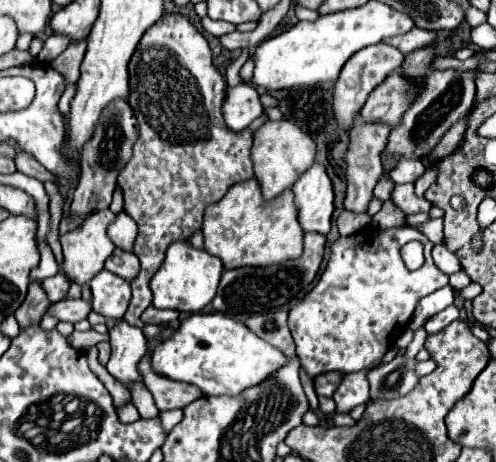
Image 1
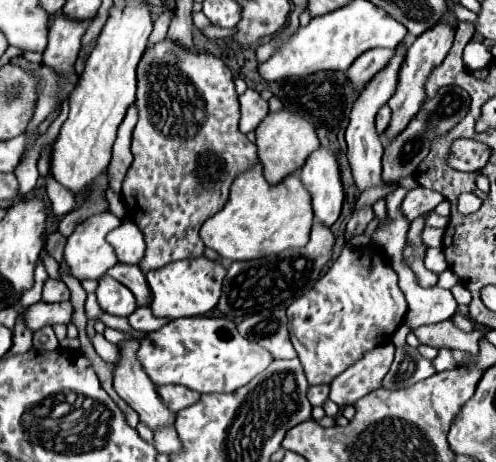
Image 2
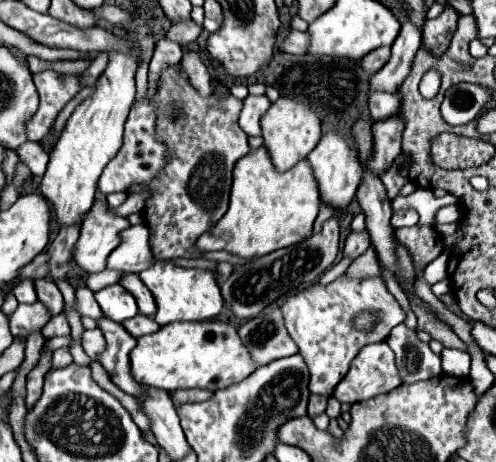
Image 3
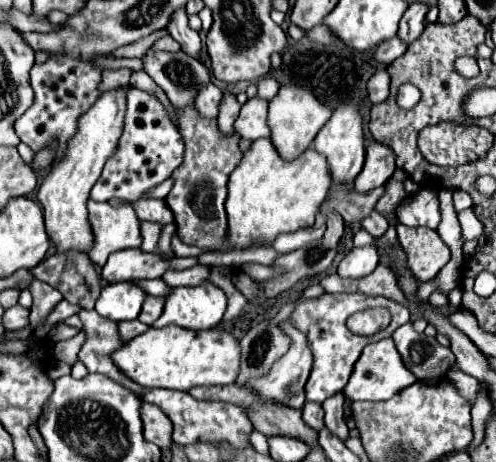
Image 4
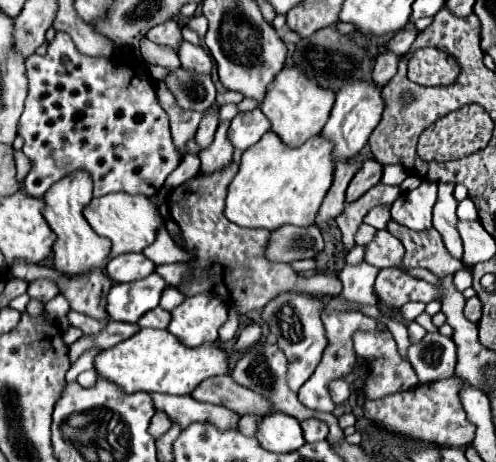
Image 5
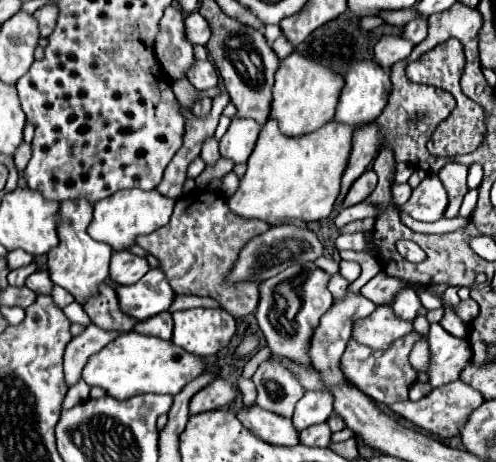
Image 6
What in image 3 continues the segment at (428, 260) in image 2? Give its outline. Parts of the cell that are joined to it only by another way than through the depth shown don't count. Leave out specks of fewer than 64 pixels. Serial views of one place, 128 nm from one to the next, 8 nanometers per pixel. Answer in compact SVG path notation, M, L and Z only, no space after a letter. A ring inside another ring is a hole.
M446 254L438 256L436 262L430 264L428 270L424 270L424 280L426 280L430 286L436 284L436 282L440 282L440 280L444 280L444 278L448 278L448 256L446 256Z

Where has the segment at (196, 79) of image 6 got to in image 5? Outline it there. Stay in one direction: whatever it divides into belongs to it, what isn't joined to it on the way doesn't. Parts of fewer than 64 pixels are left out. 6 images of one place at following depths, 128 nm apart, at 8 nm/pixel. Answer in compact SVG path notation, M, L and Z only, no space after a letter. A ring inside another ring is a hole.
M182 42L178 48L178 56L182 62L182 68L196 72L196 74L206 74L210 76L212 72L212 58L208 52L204 52L202 46L192 46L190 42Z

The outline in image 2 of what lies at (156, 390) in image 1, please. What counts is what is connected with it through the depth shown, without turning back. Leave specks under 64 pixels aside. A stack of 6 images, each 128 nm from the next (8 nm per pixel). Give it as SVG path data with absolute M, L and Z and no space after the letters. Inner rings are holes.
M184 386L160 388L160 394L164 396L164 402L168 402L168 408L172 408L172 412L188 408L190 404L196 404L200 400L198 392L194 392L190 388L184 388Z

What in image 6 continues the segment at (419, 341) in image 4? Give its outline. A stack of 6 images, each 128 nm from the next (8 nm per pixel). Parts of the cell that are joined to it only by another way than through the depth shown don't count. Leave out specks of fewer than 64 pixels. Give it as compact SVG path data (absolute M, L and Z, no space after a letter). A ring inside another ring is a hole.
M430 324L428 344L432 352L432 364L428 370L430 386L440 388L458 380L472 356L472 352L468 352L468 342L454 338L440 324Z

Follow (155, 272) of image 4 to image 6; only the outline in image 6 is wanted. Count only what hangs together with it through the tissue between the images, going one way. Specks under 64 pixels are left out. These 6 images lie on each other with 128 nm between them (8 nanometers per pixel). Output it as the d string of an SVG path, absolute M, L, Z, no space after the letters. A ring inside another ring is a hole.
M114 252L110 262L110 278L116 284L136 284L150 270L146 258L134 256L130 252Z

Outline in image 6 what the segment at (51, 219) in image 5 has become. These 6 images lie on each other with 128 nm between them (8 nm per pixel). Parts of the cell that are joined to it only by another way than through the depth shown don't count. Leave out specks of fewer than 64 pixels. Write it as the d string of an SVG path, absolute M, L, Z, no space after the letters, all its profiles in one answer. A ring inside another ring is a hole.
M68 200L60 202L60 224L58 236L60 244L48 252L48 272L54 284L68 290L78 304L98 296L100 284L108 280L108 264L112 248L104 242L96 242L88 236L88 226L92 222L92 204L86 200Z

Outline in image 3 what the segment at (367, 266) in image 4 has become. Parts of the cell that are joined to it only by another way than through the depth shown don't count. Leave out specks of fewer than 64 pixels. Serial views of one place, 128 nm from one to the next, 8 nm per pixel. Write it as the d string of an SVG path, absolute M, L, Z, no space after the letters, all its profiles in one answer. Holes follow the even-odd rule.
M352 232L352 234L348 236L348 240L346 240L344 256L354 262L354 260L360 258L368 248L370 248L370 236L368 236L368 232L364 232L364 234Z

